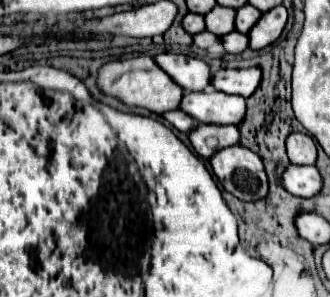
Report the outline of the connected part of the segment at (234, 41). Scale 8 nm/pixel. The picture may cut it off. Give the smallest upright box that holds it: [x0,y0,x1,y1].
[222,32,248,54]

